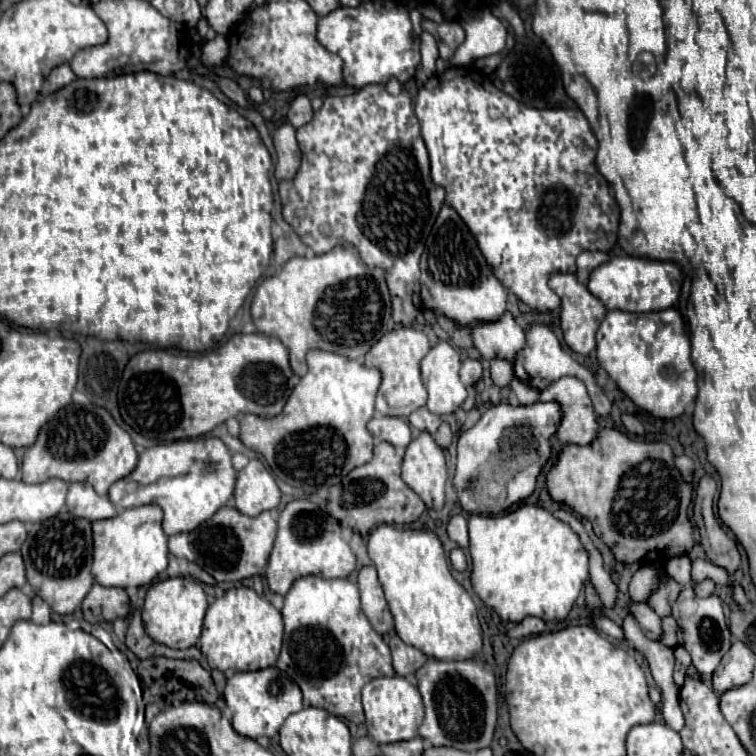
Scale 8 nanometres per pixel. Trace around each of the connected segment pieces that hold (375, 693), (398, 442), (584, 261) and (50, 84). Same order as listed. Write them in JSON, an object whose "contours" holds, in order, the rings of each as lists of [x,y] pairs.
{"contours":[[[[378,676],[362,690],[362,704],[366,714],[366,728],[372,740],[378,744],[410,740],[418,734],[418,726],[424,720],[424,704],[418,688],[402,676]]],[[[374,416],[368,422],[368,432],[378,438],[384,440],[388,444],[392,444],[396,450],[404,450],[410,440],[410,424],[406,418],[394,418],[394,416]]],[[[582,252],[582,254],[578,256],[578,260],[576,260],[576,266],[578,266],[576,278],[578,278],[582,284],[586,284],[590,272],[592,272],[596,266],[604,264],[606,260],[608,260],[608,254],[606,254],[606,252]]],[[[60,64],[60,66],[56,66],[56,68],[48,74],[48,78],[46,78],[46,90],[48,90],[48,92],[56,92],[56,90],[64,88],[66,84],[70,84],[70,82],[74,82],[74,80],[76,80],[76,74],[72,72],[70,64]]]]}

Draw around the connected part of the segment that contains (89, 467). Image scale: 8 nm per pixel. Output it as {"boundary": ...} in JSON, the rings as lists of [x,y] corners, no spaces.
{"boundary":[[[68,404],[46,426],[40,428],[36,442],[26,448],[22,458],[22,480],[38,484],[40,480],[60,478],[64,482],[90,482],[100,496],[108,494],[108,488],[128,476],[138,462],[132,438],[124,432],[108,410],[100,406]]]}

